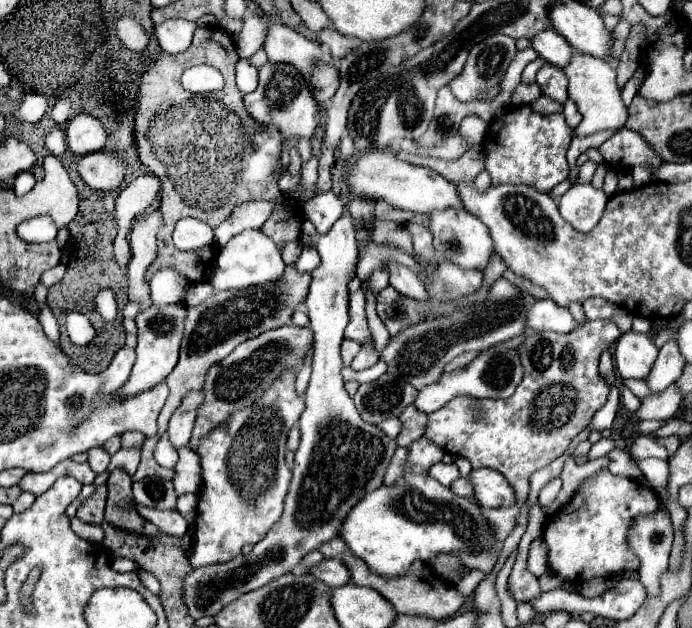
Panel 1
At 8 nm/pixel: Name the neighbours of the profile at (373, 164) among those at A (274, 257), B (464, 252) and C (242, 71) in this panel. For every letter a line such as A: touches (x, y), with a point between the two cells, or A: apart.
A: apart
B: touches (444, 209)
C: apart

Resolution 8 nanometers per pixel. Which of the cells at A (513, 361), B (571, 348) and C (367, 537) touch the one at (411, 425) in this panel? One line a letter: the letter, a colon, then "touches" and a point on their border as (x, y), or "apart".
A: touches (419, 410)
B: touches (426, 425)
C: touches (415, 439)

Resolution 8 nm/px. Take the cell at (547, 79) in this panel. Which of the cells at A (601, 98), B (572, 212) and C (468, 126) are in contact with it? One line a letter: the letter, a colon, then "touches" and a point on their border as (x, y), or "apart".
A: touches (567, 84)
B: apart
C: apart

